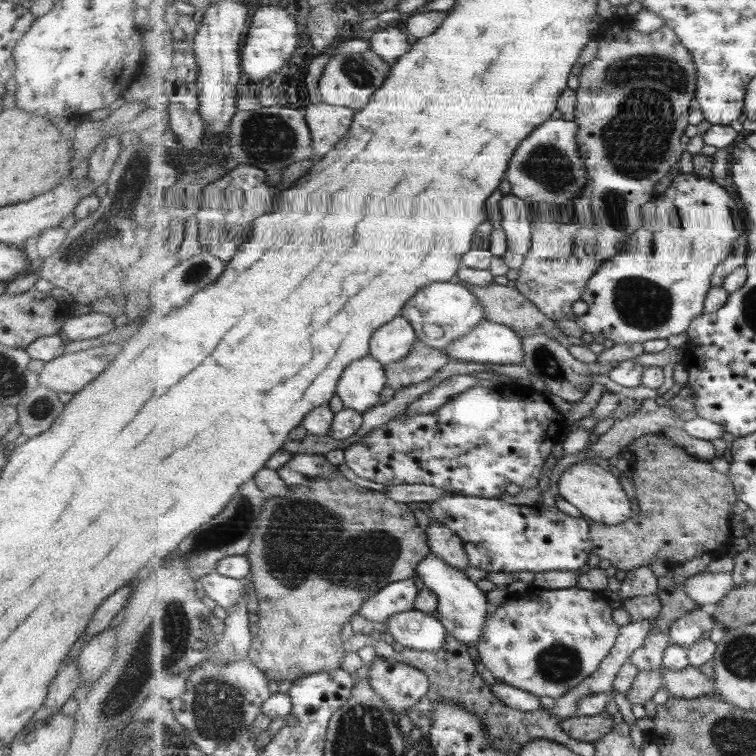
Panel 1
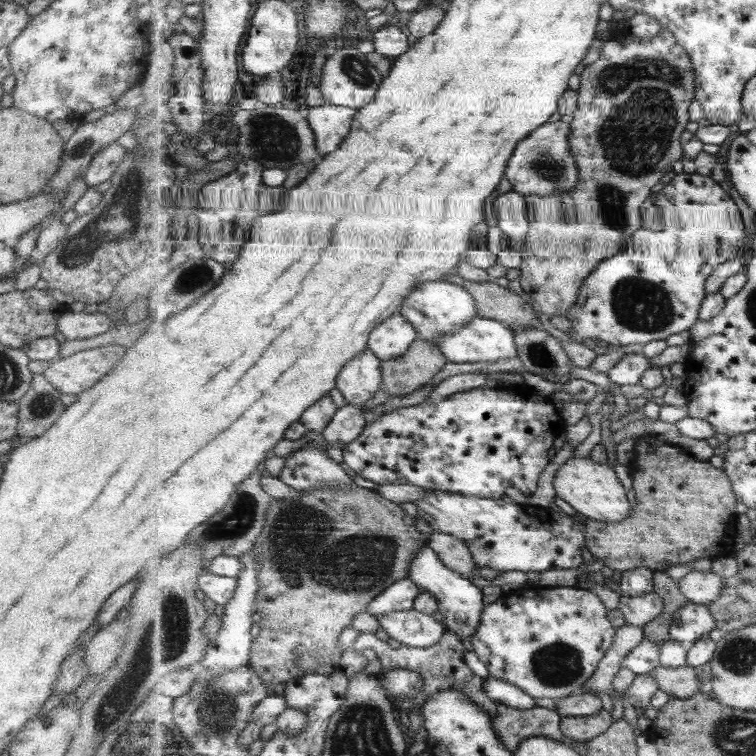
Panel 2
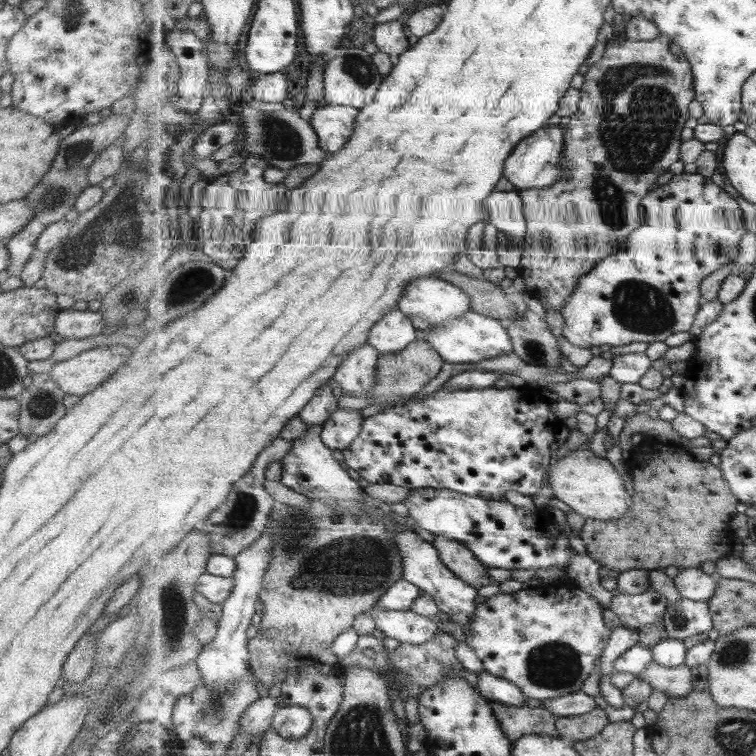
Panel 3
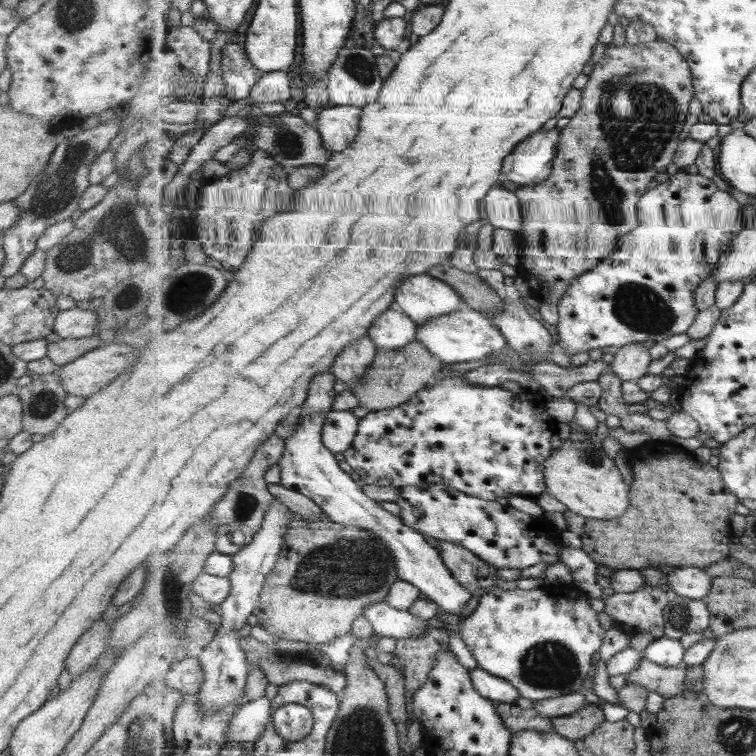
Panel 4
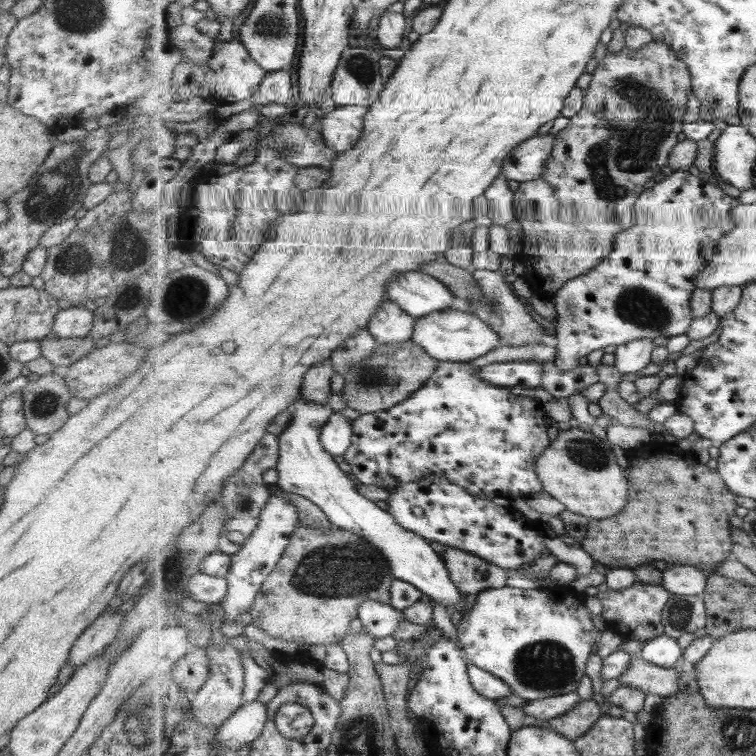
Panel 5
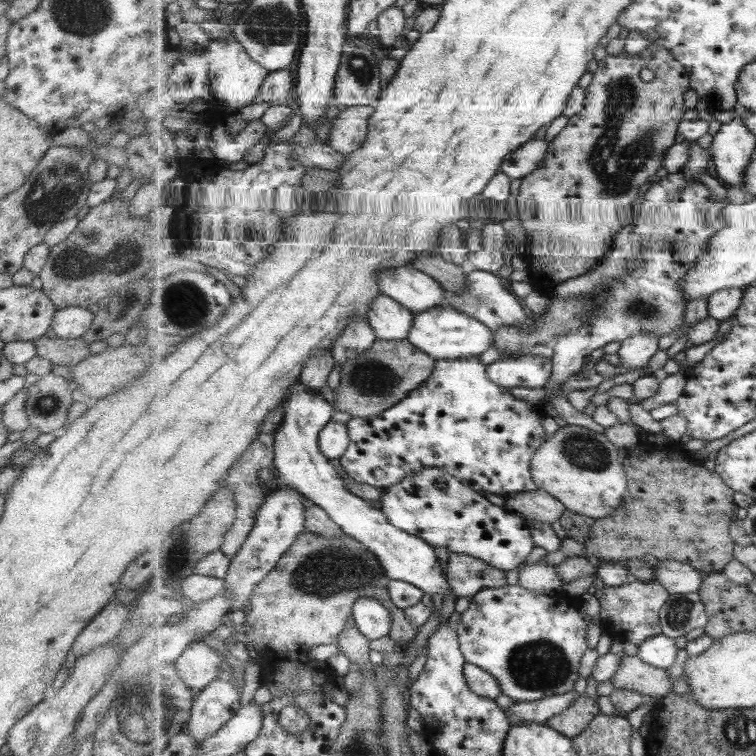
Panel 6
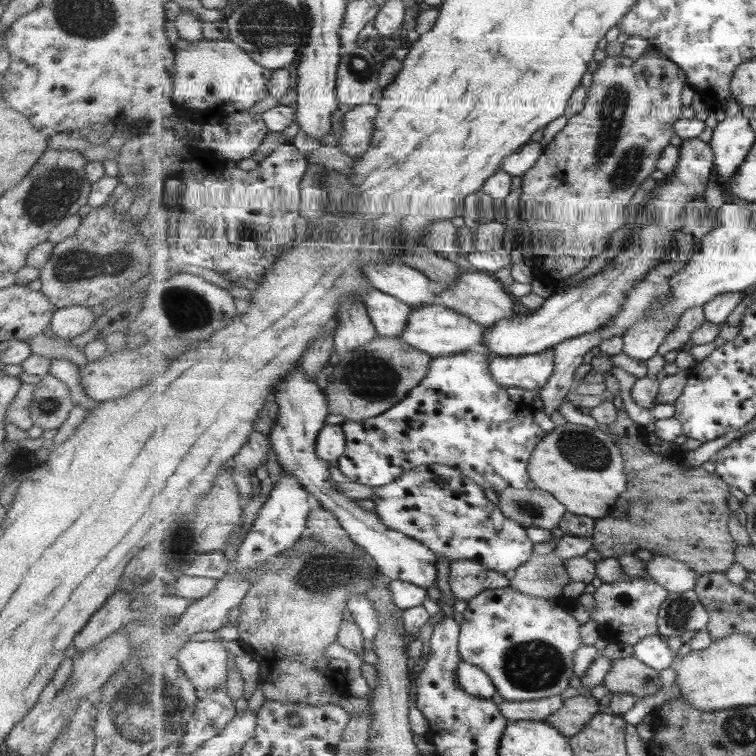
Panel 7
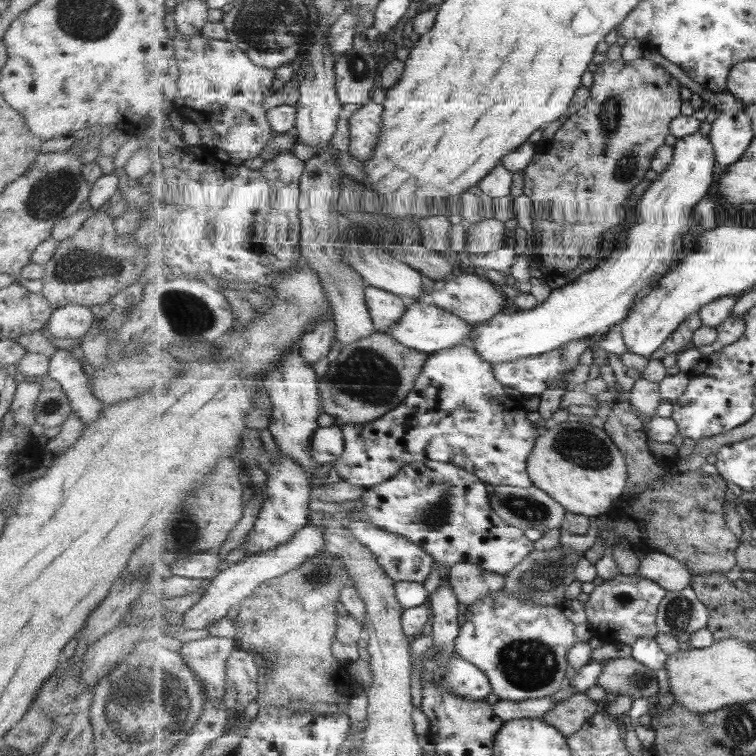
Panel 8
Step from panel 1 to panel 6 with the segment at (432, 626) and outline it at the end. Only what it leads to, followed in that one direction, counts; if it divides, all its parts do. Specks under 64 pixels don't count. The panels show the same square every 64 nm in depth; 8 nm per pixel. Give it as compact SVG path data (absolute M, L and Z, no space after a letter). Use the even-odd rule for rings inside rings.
M373 597L359 598L353 605L353 618L355 626L369 641L388 636L393 628L391 612Z

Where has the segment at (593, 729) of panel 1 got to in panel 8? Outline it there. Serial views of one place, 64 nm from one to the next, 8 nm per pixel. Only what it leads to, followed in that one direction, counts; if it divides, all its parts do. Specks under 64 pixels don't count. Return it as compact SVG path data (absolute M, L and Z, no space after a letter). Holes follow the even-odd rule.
M575 693L563 702L558 702L543 719L569 737L581 731L586 722L599 712L597 703L584 693Z

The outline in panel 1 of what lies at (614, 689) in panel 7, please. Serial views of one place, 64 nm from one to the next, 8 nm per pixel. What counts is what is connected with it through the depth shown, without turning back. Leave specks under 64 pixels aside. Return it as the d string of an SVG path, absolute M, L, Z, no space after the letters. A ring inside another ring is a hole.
M690 665L686 670L663 670L664 688L670 694L669 697L695 699L710 693L716 693L716 680L707 678L699 668Z

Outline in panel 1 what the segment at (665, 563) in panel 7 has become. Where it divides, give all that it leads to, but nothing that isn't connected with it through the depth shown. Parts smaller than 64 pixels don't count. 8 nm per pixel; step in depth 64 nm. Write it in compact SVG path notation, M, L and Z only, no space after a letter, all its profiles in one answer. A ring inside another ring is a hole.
M700 572L684 580L685 592L699 606L721 602L735 588L732 573Z

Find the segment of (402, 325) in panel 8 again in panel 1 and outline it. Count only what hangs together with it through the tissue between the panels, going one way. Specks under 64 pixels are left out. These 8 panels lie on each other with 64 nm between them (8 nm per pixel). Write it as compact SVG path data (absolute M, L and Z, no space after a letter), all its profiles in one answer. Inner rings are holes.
M485 319L449 346L451 360L478 364L519 364L525 360L522 336L499 322Z

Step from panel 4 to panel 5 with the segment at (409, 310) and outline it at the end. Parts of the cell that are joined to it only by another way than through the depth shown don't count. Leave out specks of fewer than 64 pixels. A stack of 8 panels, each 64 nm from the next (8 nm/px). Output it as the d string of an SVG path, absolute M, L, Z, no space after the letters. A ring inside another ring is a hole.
M409 270L394 277L388 285L388 294L393 302L416 319L459 305L458 299L443 282L422 270Z

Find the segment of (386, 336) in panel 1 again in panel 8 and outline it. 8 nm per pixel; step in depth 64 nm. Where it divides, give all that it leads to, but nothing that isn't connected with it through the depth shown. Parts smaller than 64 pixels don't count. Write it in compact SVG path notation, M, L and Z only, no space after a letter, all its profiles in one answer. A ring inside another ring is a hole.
M366 284L366 299L376 324L375 331L379 333L389 332L389 328L399 322L408 304L403 298L369 284Z

